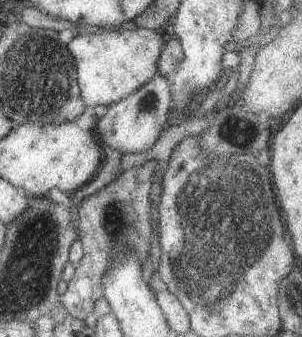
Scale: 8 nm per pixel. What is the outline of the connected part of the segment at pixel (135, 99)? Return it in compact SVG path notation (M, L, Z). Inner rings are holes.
M160 73L124 100L111 104L106 114L93 125L100 142L119 149L123 154L141 153L151 149L166 128L172 114L172 82Z

